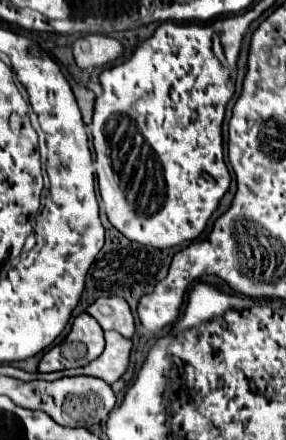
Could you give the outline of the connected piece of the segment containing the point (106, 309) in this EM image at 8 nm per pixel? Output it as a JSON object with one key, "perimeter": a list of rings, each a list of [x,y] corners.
{"perimeter":[[[100,297],[88,307],[88,313],[98,319],[104,331],[114,329],[124,337],[132,337],[136,333],[132,309],[122,297]]]}

